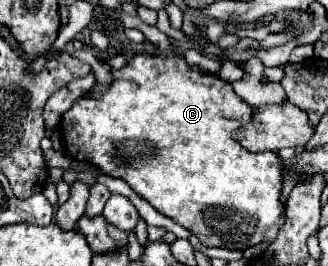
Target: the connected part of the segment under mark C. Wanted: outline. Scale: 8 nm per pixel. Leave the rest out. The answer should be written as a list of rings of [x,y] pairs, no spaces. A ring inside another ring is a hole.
[[[143,52],[143,54],[133,56],[121,70],[113,70],[113,82],[109,86],[95,84],[87,94],[83,94],[83,98],[79,98],[79,102],[75,102],[63,114],[59,128],[63,132],[66,150],[71,154],[71,157],[75,156],[77,160],[87,160],[93,166],[101,168],[103,174],[125,180],[157,212],[161,212],[163,216],[175,220],[179,226],[187,228],[191,234],[195,234],[205,248],[215,246],[215,248],[229,248],[229,250],[245,250],[245,248],[255,246],[259,242],[273,242],[275,236],[277,236],[279,226],[283,224],[283,204],[279,200],[279,192],[281,192],[281,186],[283,186],[283,170],[281,170],[281,162],[279,162],[277,154],[267,154],[267,152],[251,154],[251,152],[243,150],[243,146],[239,146],[239,142],[235,142],[231,138],[231,130],[243,126],[243,122],[247,122],[247,118],[251,118],[251,106],[245,104],[233,92],[233,88],[227,82],[217,80],[211,74],[191,70],[185,64],[183,56],[165,56],[165,54],[147,54],[147,52]]]

